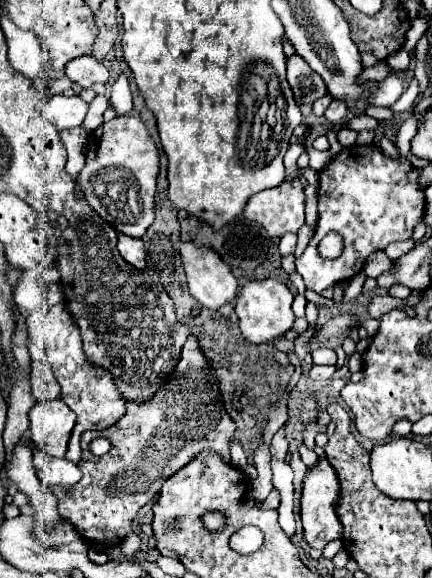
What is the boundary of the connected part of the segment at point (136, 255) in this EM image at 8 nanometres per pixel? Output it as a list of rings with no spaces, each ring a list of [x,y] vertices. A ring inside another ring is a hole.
[[[120,233],[118,235],[118,251],[130,265],[134,265],[138,269],[144,267],[146,253],[144,253],[144,243],[140,239],[134,239],[134,237],[128,237],[128,235]]]

